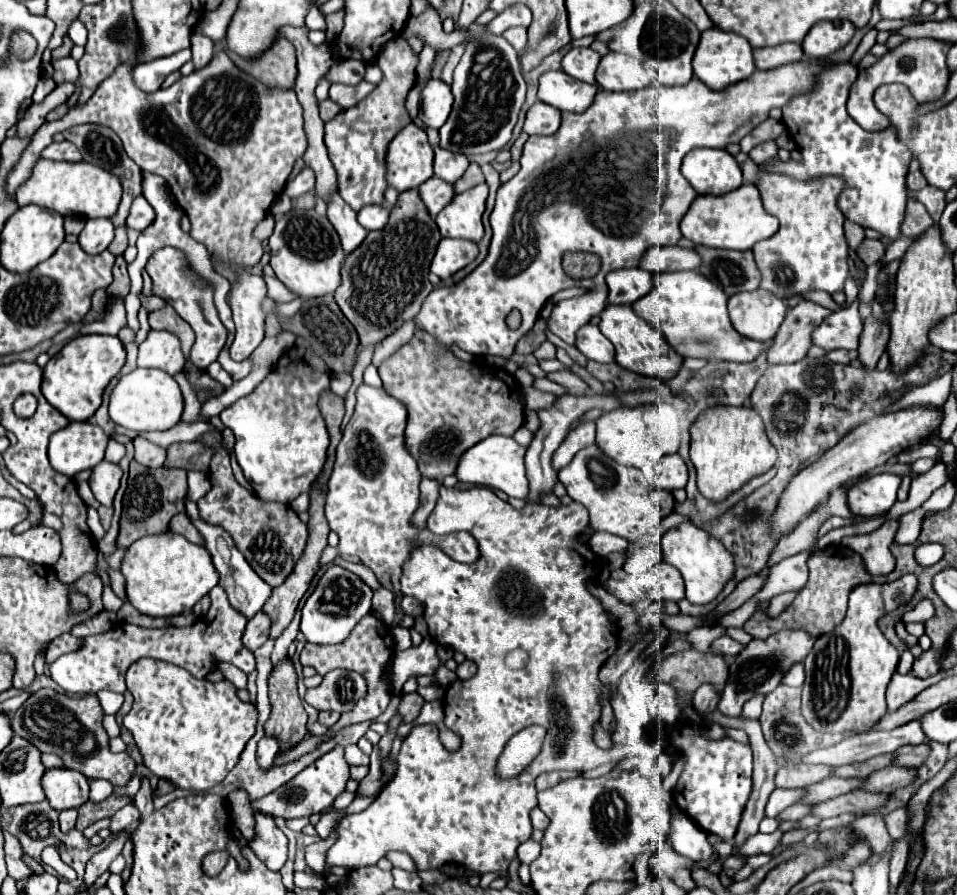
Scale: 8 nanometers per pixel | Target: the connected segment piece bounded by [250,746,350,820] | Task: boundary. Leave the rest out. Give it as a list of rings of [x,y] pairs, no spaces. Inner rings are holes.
[[[336,746],[334,750],[330,750],[328,754],[318,758],[314,764],[304,768],[298,776],[294,776],[290,782],[286,782],[284,786],[280,786],[272,794],[266,794],[258,800],[250,800],[250,806],[252,806],[254,812],[258,810],[266,816],[282,816],[284,820],[310,816],[310,814],[316,814],[316,812],[322,812],[322,810],[326,812],[326,810],[330,810],[334,798],[340,792],[344,792],[348,778],[350,778],[350,768],[344,760],[344,748]]]

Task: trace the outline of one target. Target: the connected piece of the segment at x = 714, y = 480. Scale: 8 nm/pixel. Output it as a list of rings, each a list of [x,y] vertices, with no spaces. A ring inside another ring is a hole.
[[[746,406],[706,408],[690,426],[690,460],[698,472],[698,488],[706,498],[724,500],[754,476],[764,474],[776,462],[776,448],[770,444],[762,418]]]

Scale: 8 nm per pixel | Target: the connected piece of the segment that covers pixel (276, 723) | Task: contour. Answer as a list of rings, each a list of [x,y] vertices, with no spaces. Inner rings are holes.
[[[292,658],[280,660],[268,678],[270,718],[264,724],[266,734],[274,734],[282,746],[300,742],[306,730],[306,712],[296,690],[296,670]]]

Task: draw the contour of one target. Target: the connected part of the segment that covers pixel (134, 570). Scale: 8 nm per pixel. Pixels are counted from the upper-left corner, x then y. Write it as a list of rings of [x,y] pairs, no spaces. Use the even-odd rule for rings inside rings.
[[[174,532],[144,536],[126,548],[120,570],[126,578],[126,598],[142,614],[168,618],[192,610],[192,606],[218,584],[218,572],[204,546],[188,542]]]

